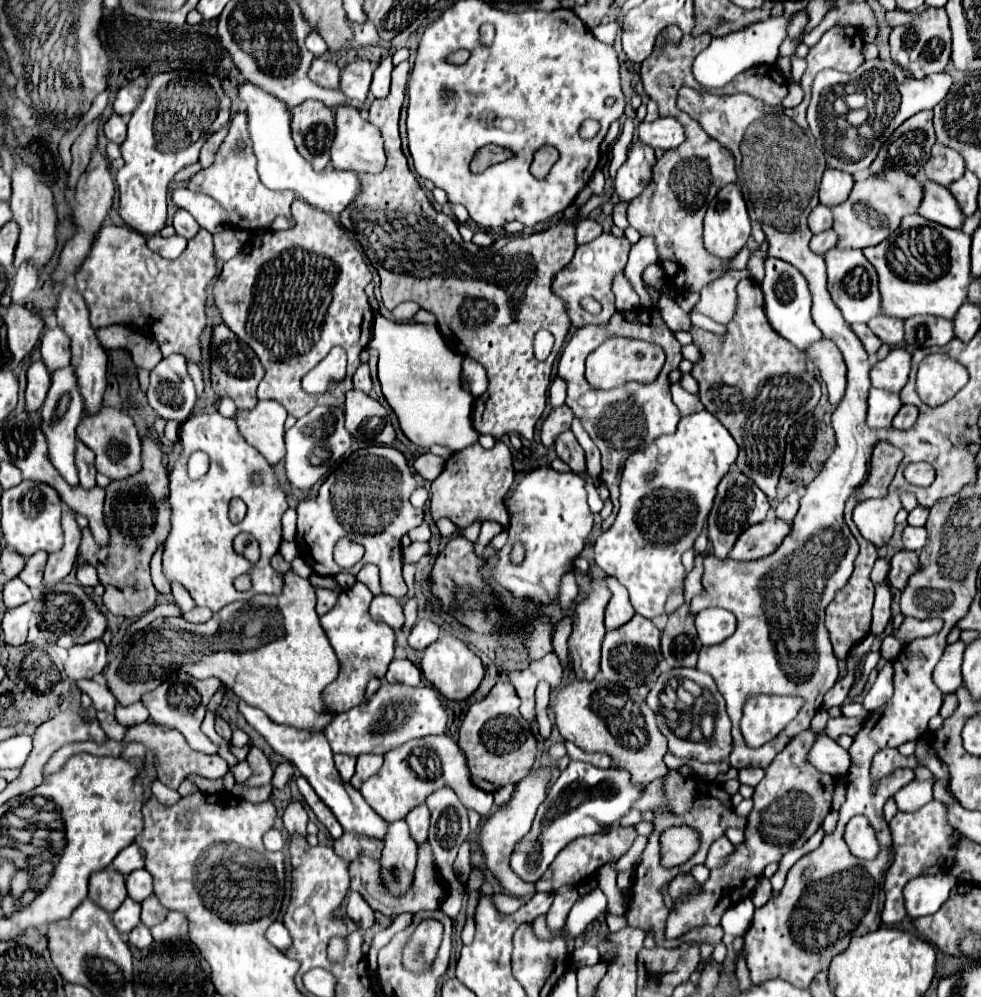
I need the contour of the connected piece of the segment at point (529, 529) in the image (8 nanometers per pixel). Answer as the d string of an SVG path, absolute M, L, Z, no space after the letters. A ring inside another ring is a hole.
M539 466L535 470L529 470L519 480L511 498L507 500L507 508L511 514L511 526L507 528L509 538L507 538L507 544L497 554L497 564L489 570L489 580L503 586L515 598L529 600L535 606L551 606L553 602L559 602L561 578L567 572L571 572L573 560L581 554L581 550L585 546L585 538L589 536L589 532L593 528L593 512L587 506L585 480L573 472L559 474L551 466ZM515 542L523 542L527 548L527 560L523 560L523 566L513 566L509 562L509 552Z

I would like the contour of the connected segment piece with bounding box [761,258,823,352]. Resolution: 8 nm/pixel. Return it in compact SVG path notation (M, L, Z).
M767 258L765 262L765 280L761 282L763 294L765 294L765 314L769 318L769 324L775 332L779 332L783 338L787 338L795 348L801 352L807 352L807 348L823 338L821 330L811 320L811 294L807 288L807 280L801 276L797 268L791 264L785 264L775 258Z

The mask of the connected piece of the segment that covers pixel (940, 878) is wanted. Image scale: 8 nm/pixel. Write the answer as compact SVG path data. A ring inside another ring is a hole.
M953 874L919 876L905 886L905 908L911 918L929 916L943 906L951 888L957 884Z

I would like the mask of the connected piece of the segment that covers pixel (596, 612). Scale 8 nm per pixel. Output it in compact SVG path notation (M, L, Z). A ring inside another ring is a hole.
M591 580L589 584L589 594L575 606L573 614L573 632L569 636L569 654L573 658L575 674L579 680L593 680L595 674L599 672L599 658L601 658L601 642L605 636L605 626L603 626L603 612L605 606L611 598L609 588L603 582Z

